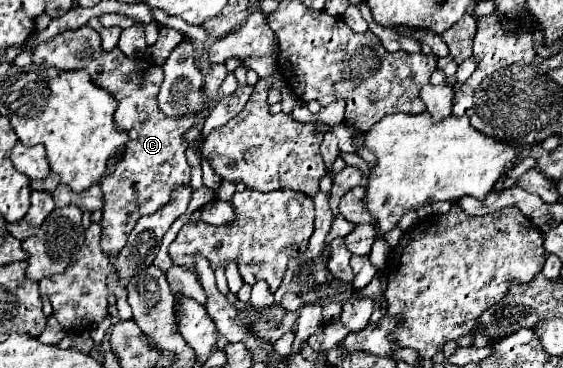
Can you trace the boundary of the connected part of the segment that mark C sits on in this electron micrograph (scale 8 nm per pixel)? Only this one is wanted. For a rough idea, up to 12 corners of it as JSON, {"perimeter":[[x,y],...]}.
{"perimeter":[[90,26],[32,50],[86,70],[130,140],[100,182],[102,250],[190,182],[194,114],[158,110],[162,66],[104,50]]}

